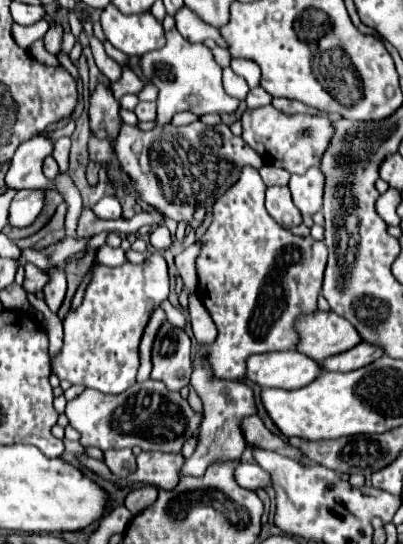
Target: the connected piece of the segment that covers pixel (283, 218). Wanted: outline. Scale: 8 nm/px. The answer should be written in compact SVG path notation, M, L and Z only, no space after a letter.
M268 187L266 189L266 209L270 217L280 223L284 229L302 223L302 213L298 213L296 205L290 199L288 187Z

